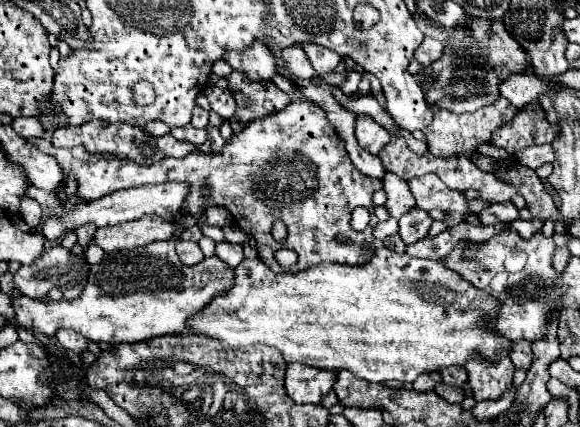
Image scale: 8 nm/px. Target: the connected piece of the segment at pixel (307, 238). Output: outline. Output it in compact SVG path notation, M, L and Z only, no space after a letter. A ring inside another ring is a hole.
M295 100L291 102L287 108L283 108L277 114L271 114L267 118L259 118L255 122L251 122L243 132L233 134L231 142L225 144L223 154L215 156L215 154L203 154L203 152L193 152L187 154L185 158L163 158L155 164L137 164L131 162L127 158L111 158L109 154L91 154L87 150L83 150L83 146L75 146L75 148L55 148L49 144L47 138L33 138L31 140L35 146L39 146L39 150L43 150L45 154L51 154L59 160L59 166L63 168L63 174L75 174L77 182L79 182L79 200L97 200L101 196L107 196L115 190L123 190L123 188L133 188L133 186L145 186L145 184L155 184L155 182L189 182L191 184L191 194L187 196L185 204L183 204L183 212L191 212L195 218L201 216L203 208L209 206L225 206L231 216L233 222L239 230L243 230L245 234L253 236L257 246L259 246L259 258L273 270L273 272L301 272L307 270L319 262L335 262L335 264L347 264L347 266L361 266L367 264L367 260L373 258L373 250L363 252L363 244L371 244L373 240L373 228L377 224L377 216L373 214L373 194L377 190L383 188L383 182L377 178L369 178L365 174L361 174L349 160L347 150L345 150L345 142L337 136L337 132L333 130L333 126L327 120L327 114L323 112L321 106L317 106L315 102L309 100ZM207 184L211 188L211 196L205 200L201 196L201 186ZM363 206L369 210L371 214L371 222L363 232L355 232L351 228L351 212L353 208ZM275 220L283 220L287 224L289 236L285 244L279 244L273 240L271 236L271 228ZM343 234L347 238L353 240L351 246L339 244L335 242L335 236ZM287 246L289 250L299 254L299 260L295 266L291 268L281 268L273 254L275 250Z

